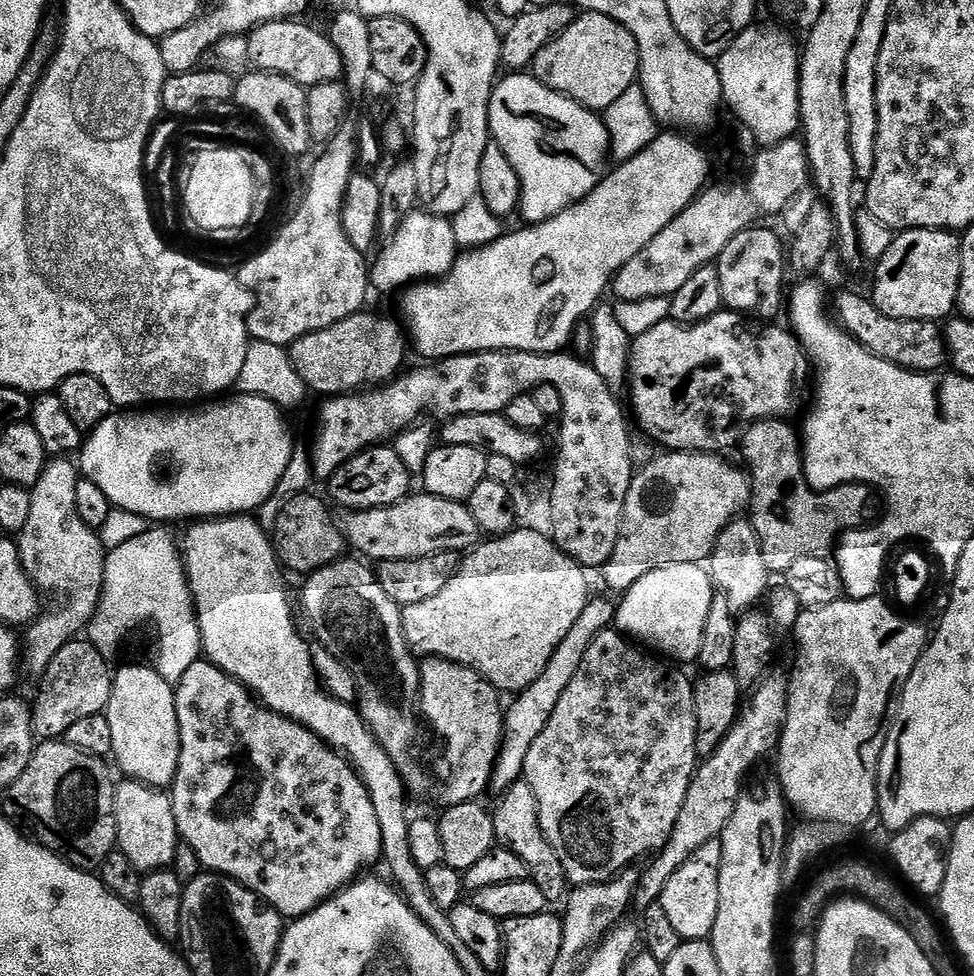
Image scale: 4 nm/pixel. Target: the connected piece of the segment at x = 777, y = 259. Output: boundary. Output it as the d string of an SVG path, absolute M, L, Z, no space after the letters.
M753 226L734 234L726 242L726 250L714 261L718 270L718 283L722 286L722 302L729 312L749 314L764 300L767 292L776 292L780 288L780 279L784 276L786 264L786 244L780 241L779 231Z

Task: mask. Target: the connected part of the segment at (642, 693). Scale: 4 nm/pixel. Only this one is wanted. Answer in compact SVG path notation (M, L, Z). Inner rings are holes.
M609 630L598 634L594 642L586 650L582 658L582 666L578 666L578 674L570 681L570 686L558 698L558 706L554 706L554 714L550 714L550 722L542 729L542 734L534 738L534 746L526 753L526 766L522 779L534 790L534 798L538 798L538 818L543 833L550 842L551 848L558 854L563 870L571 885L601 884L602 881L611 880L618 873L629 869L632 860L649 857L658 852L669 840L673 832L674 823L682 810L682 802L686 802L686 790L690 790L692 775L698 767L696 754L696 735L698 734L698 718L694 714L693 681L679 667L641 650L635 643L629 642L619 631Z

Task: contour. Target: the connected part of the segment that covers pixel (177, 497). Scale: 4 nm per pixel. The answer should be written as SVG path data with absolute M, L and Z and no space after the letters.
M228 394L223 398L212 398L207 402L197 403L195 406L172 406L167 410L117 411L115 414L105 418L91 432L87 433L86 439L83 441L78 453L79 471L90 482L94 482L94 486L102 489L102 494L106 494L106 498L110 498L113 508L130 510L134 514L143 516L149 522L168 522L164 520L195 522L197 520L210 520L255 513L263 508L269 497L275 495L276 486L292 457L294 445L292 445L292 436L288 433L288 424L284 421L285 413L277 408L276 404L266 398L258 398L257 396L232 395Z

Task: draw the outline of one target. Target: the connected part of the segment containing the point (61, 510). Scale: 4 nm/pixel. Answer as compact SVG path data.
M49 459L38 482L30 489L30 518L18 534L20 561L29 580L47 599L48 596L52 599L27 625L25 632L28 633L22 636L22 664L28 667L32 678L41 676L54 654L87 629L104 585L106 549L97 529L86 526L86 522L78 518L78 509L74 507L77 479L78 468L71 459Z

